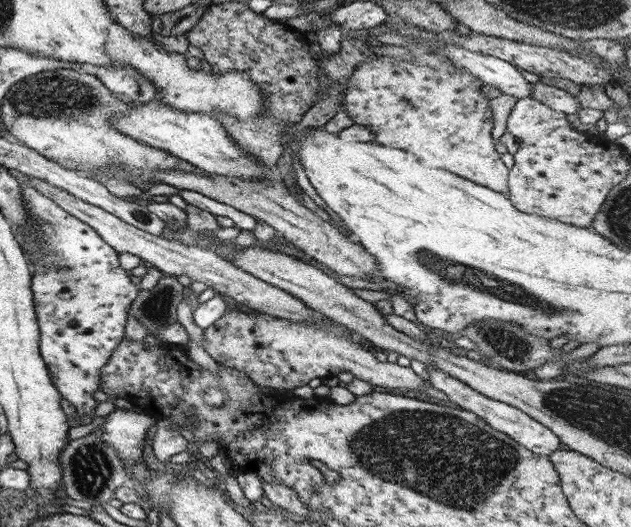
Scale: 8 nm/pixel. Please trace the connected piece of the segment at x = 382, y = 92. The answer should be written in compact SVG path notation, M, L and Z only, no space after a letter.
M419 46L407 48L414 61L395 57L376 56L359 62L351 78L346 82L346 91L341 93L341 112L353 125L369 127L374 132L373 143L414 154L426 167L440 167L465 180L485 186L508 196L508 169L503 165L493 146L493 112L489 111L489 99L479 92L482 82L464 68L453 66L439 54Z

